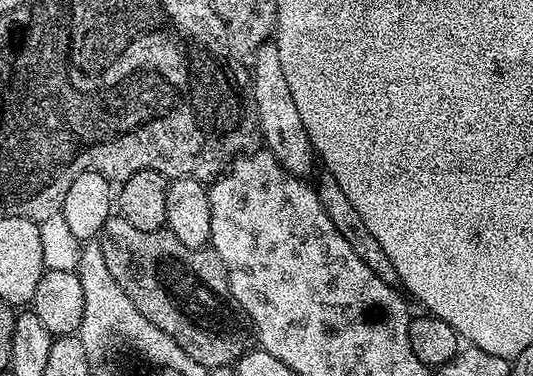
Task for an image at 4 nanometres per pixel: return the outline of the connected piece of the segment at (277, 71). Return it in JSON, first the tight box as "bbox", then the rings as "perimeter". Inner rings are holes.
{"bbox":[250,41,318,177],"perimeter":[[[266,41],[255,48],[256,64],[250,67],[252,96],[260,118],[260,137],[263,146],[292,175],[308,177],[312,166],[317,166],[318,156],[312,150],[312,142],[306,133],[306,125],[302,125],[302,117],[294,105],[294,96],[290,94],[290,85],[282,70],[282,61],[278,61],[278,49],[275,42]]]}

